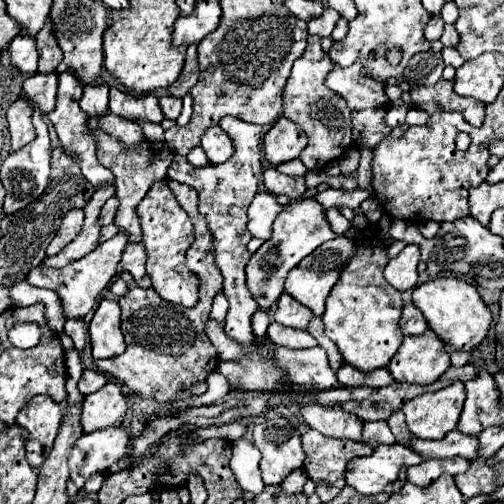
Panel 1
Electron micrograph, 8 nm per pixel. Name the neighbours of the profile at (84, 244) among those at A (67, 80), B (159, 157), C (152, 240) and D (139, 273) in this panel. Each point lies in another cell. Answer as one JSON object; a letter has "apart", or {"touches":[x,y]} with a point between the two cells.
{"A":{"touches":[102,183]},"B":{"touches":[115,188]},"C":"apart","D":"apart"}

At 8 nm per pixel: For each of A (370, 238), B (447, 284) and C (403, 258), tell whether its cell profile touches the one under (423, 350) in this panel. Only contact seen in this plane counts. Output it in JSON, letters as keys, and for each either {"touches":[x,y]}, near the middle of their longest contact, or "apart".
{"A":{"touches":[396,351]},"B":{"touches":[436,335]},"C":"apart"}

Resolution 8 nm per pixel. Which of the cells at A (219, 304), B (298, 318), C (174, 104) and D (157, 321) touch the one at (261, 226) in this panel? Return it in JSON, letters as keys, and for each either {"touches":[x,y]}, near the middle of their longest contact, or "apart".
{"A":"apart","B":"apart","C":"apart","D":"apart"}

